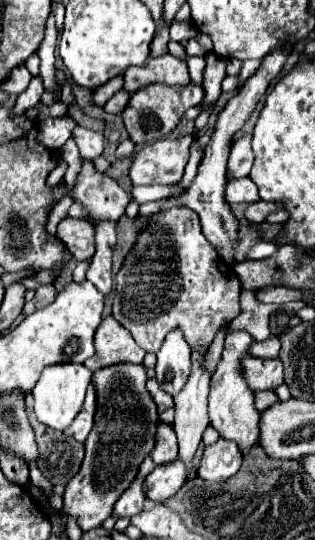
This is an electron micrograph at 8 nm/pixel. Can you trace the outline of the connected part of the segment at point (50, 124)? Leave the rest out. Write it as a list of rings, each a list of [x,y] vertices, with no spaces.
[[[47,118],[43,124],[39,124],[39,132],[37,132],[37,140],[47,146],[49,150],[53,148],[55,152],[61,150],[61,146],[71,138],[69,130],[73,130],[75,120],[73,118]]]

